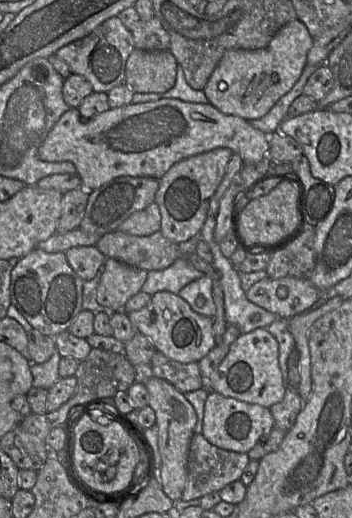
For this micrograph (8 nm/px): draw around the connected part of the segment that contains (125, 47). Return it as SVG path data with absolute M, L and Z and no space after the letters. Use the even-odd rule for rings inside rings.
M114 16L104 21L87 36L61 47L55 55L69 66L71 73L85 77L94 92L107 93L125 83L125 65L133 50L135 46L131 32L119 17Z

